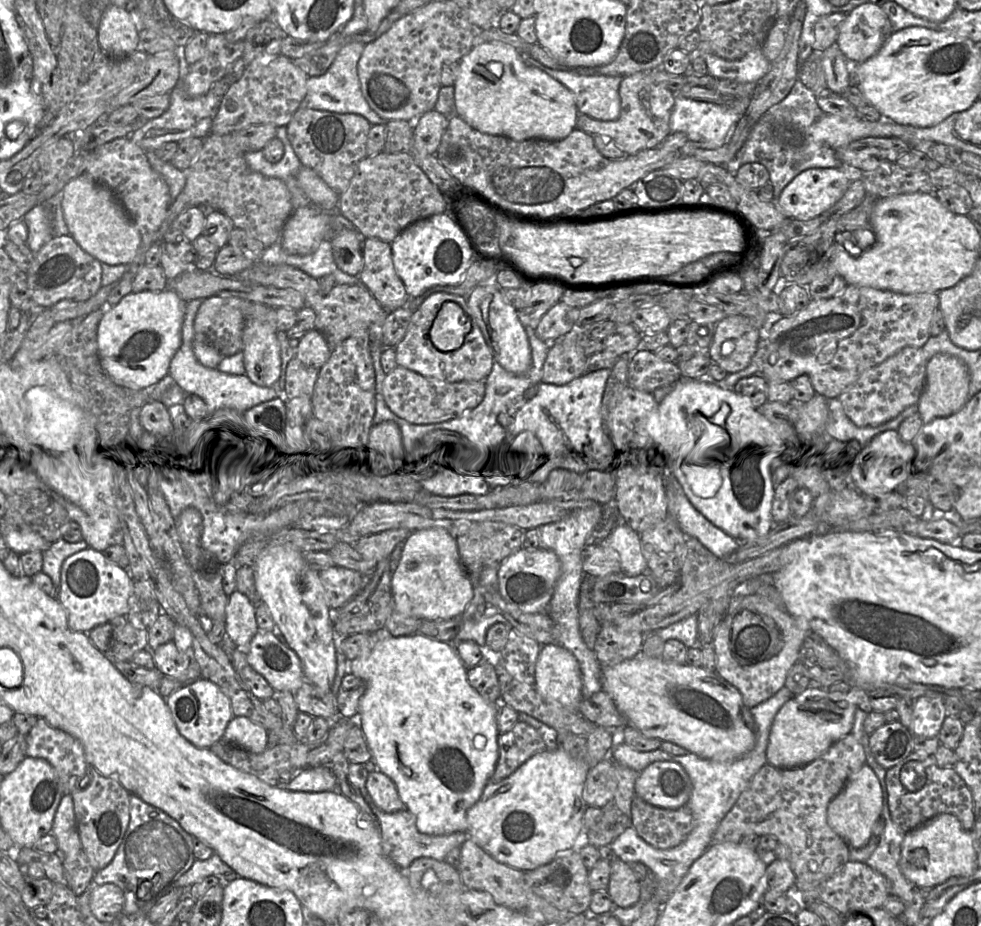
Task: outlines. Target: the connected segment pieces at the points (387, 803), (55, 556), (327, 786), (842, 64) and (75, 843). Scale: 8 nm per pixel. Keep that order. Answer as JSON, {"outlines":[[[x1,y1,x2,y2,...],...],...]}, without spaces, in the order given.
{"outlines":[[[377,770,368,774,366,789,373,803,386,813,395,813,406,809,394,782]],[[63,539,50,544,43,552,42,572,48,575,55,588,58,588,61,580,61,568,66,558,88,547,85,541,69,543]],[[325,766,307,767,294,774,289,783,282,783,277,787,299,792,339,791,336,776]],[[836,43,822,52,826,87,843,95,849,86,848,60]],[[71,794,62,796,54,815,51,834,57,841,58,853,62,857,76,855,82,850]]]}

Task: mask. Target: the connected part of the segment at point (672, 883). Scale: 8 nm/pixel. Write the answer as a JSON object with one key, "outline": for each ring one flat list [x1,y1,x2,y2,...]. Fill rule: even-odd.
{"outline":[[783,686,769,699,750,709,755,723,755,745,748,753,731,761,714,761,701,758,693,753,672,755,661,748,649,752,640,752,626,743,617,746,608,755,613,761,639,773,656,761,676,762,685,769,692,783,691,796,687,805,692,812,693,828,682,843,670,849,657,849,645,842,638,835,636,829,630,826,610,844,619,859,625,863,641,862,650,869,651,873,655,874,656,878,653,879,654,896,651,899,663,906,676,890,690,866,712,844,713,834,720,821,750,785,756,773,767,763,766,749,773,720,780,708,793,696,796,695,793,695,788,688]]}

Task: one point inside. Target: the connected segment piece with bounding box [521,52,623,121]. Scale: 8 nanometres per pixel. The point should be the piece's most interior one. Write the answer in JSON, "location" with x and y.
{"location":[597,96]}

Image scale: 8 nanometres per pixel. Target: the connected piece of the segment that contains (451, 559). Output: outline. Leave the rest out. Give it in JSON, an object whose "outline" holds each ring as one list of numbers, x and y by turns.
{"outline":[[442,528,411,532,391,580,392,609,422,621,462,616,474,597,472,582,460,561,456,540]]}

